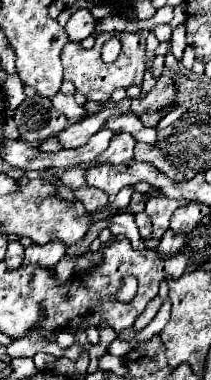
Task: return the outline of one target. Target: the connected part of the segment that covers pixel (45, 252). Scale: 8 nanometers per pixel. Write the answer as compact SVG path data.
M52 242L52 244L46 244L46 246L34 246L32 244L32 246L26 248L22 268L30 266L30 264L36 264L36 266L42 266L42 268L52 268L60 262L64 252L66 252L66 246L58 246L58 242Z

